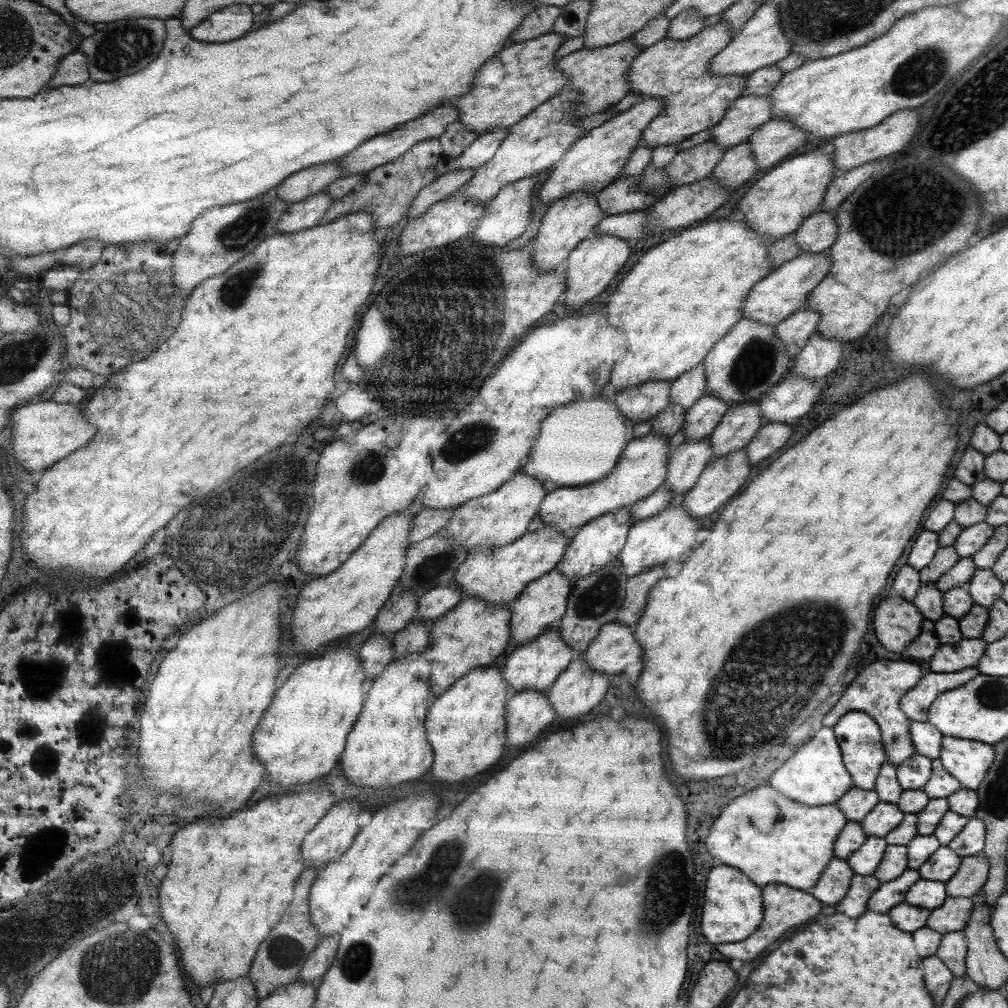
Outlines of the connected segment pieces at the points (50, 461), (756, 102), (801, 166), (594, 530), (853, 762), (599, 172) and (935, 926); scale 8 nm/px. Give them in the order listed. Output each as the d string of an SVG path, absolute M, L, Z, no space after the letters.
M51 397L48 401L35 404L26 404L16 410L12 420L14 434L12 435L12 445L15 447L15 458L20 460L20 464L30 470L30 472L40 472L48 470L60 460L68 458L70 454L80 450L80 448L90 444L94 436L98 434L98 426L88 424L86 409L82 410L76 404L60 404Z
M769 95L743 96L733 103L722 122L711 128L709 142L720 148L745 144L763 124L774 118L774 105Z
M830 147L796 155L758 179L740 199L735 215L748 222L748 228L760 232L760 236L768 236L771 243L782 240L795 233L808 217L820 210L837 170L839 166Z
M629 506L591 520L590 523L572 533L571 546L568 546L566 555L556 569L557 572L564 574L574 585L578 579L583 579L584 576L606 567L606 564L616 559L626 546L632 526L635 526L635 518L632 517Z
M850 711L833 728L839 739L847 770L855 780L855 786L866 790L875 790L880 771L888 758L883 744L883 732L879 728L878 722L869 713Z
M643 99L629 110L618 113L614 117L606 120L600 126L592 128L583 136L578 143L572 144L571 150L552 167L552 172L542 188L538 200L542 204L551 206L554 200L574 194L574 192L594 192L604 190L618 180L618 175L626 161L630 159L632 151L638 146L642 146L642 139L645 130L655 118L663 111L666 105L661 99Z
M946 897L941 908L931 910L927 927L942 935L963 931L971 922L975 901L971 898Z

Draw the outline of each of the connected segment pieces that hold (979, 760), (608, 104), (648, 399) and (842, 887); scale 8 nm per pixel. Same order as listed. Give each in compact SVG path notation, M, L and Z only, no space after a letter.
M944 736L939 759L962 787L975 791L996 760L995 746L983 741Z
M622 40L612 46L600 48L582 48L560 58L557 61L559 72L566 74L570 84L570 91L580 93L576 116L587 117L598 112L606 112L618 104L624 96L630 94L631 85L627 82L627 75L631 66L635 64L636 57L644 48L634 40Z
M654 380L620 390L612 399L630 422L638 424L652 420L670 404L670 387L670 380Z
M836 858L832 860L832 864L828 864L828 872L824 872L824 880L820 880L816 888L806 892L812 892L812 896L820 896L824 904L837 905L848 894L854 875L854 870L848 866L846 860Z

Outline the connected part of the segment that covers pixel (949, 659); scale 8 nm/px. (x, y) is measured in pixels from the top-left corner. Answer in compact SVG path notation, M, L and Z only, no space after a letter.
M964 638L954 644L940 644L930 659L927 671L951 673L977 667L988 643L982 638Z

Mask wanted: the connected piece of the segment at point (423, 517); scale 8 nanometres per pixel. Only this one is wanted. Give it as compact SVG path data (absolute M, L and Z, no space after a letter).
M420 508L412 517L412 529L408 540L410 543L430 538L440 529L444 529L456 508Z

